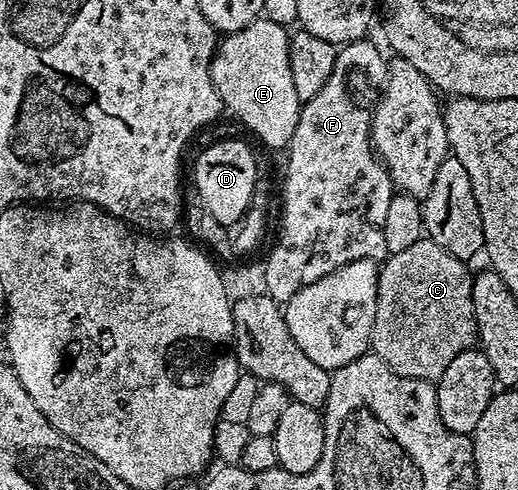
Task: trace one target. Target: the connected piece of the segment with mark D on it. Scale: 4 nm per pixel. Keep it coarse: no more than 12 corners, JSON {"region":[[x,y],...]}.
{"region":[[239,139],[195,159],[193,189],[223,229],[250,208],[257,155]]}

